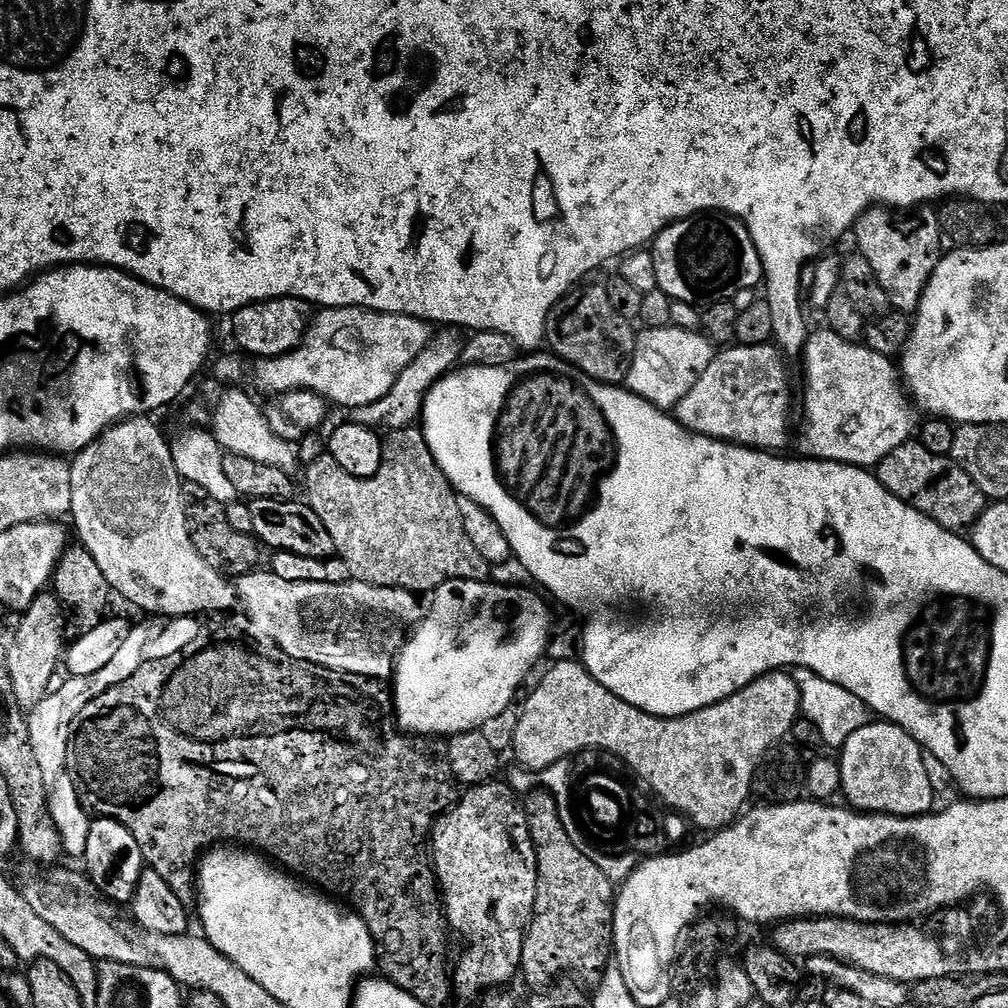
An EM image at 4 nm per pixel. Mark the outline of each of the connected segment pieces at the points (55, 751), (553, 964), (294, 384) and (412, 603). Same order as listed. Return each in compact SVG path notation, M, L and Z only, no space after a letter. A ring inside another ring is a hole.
M144 628L129 629L127 638L123 642L122 650L114 654L113 661L98 670L95 674L69 677L59 692L50 692L31 707L27 715L29 724L29 743L34 749L36 760L47 782L52 782L65 771L65 750L68 748L69 726L78 716L83 707L88 706L94 698L98 698L106 690L120 685L126 678L139 670L146 659L147 647L150 643L150 632Z
M537 790L523 801L524 813L528 816L528 829L536 847L536 869L538 870L538 890L534 898L532 918L528 922L528 931L522 942L520 972L522 980L532 990L544 990L555 985L559 976L567 972L595 972L600 974L609 967L614 956L612 938L612 913L616 911L617 885L596 865L591 855L583 852L577 841L568 833L569 825L564 824L565 817L559 810L558 802L545 790Z
M320 308L309 319L308 328L304 331L298 347L281 356L269 360L260 358L256 364L256 384L264 394L289 392L290 390L310 390L327 400L329 405L345 410L370 406L386 394L398 382L398 374L414 362L432 339L434 332L425 321L413 316L399 316L389 312L372 312L369 308Z
M253 570L237 579L234 584L234 592L238 597L238 604L244 607L244 612L248 615L248 620L261 632L261 637L269 636L269 641L274 642L275 647L280 648L286 654L290 654L299 660L305 660L311 664L317 664L323 668L333 668L339 672L349 672L350 674L358 674L359 676L375 676L376 679L387 681L393 675L396 667L397 659L400 655L401 648L404 647L410 633L413 631L414 625L418 620L418 612L416 616L416 600L417 597L411 592L402 590L401 588L379 588L378 586L370 586L369 584L357 584L349 582L347 584L323 584L322 582L282 582L282 578L278 578L271 570Z

